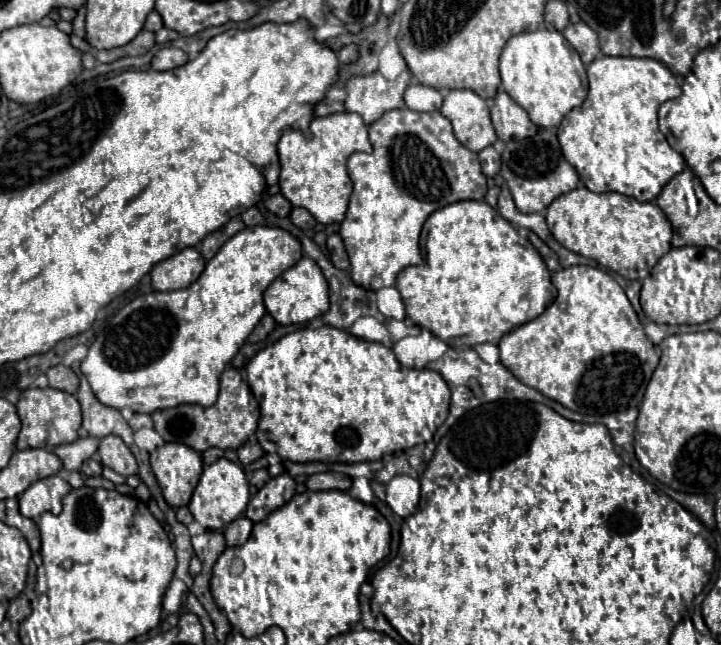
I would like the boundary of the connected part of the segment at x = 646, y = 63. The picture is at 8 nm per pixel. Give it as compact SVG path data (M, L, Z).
M599 57L587 67L589 93L581 107L575 107L565 115L559 125L557 137L563 157L577 169L585 187L593 193L617 191L637 201L655 201L669 179L685 169L683 157L671 149L665 135L657 127L657 109L661 103L681 95L681 87L673 73L655 59L639 57Z

